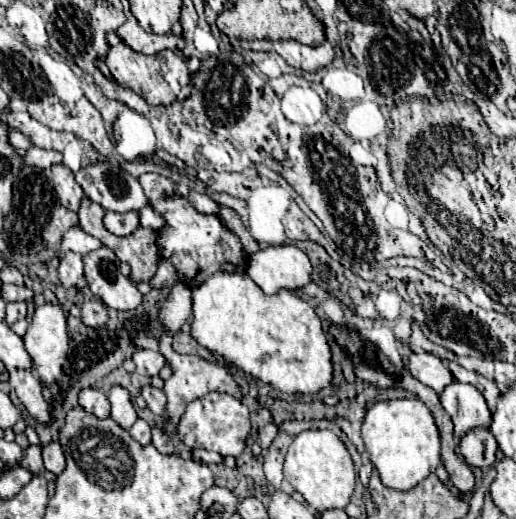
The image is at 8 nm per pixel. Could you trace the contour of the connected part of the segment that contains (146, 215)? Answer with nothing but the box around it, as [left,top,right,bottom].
[140,206,166,230]

